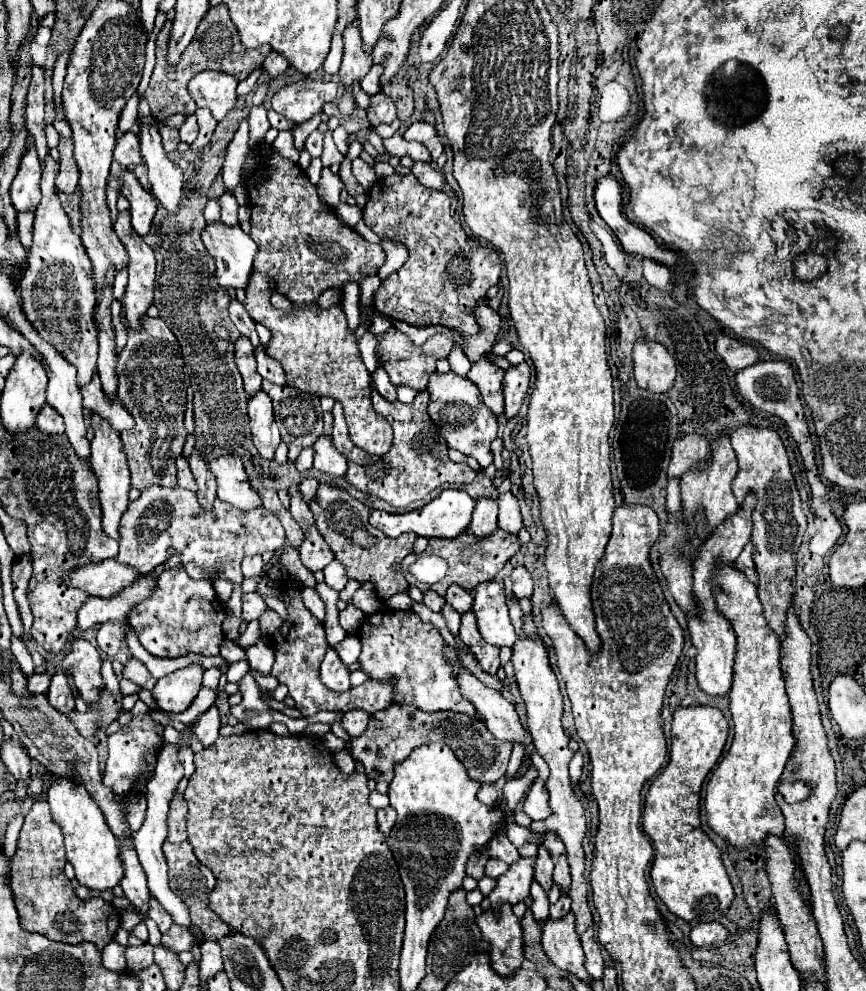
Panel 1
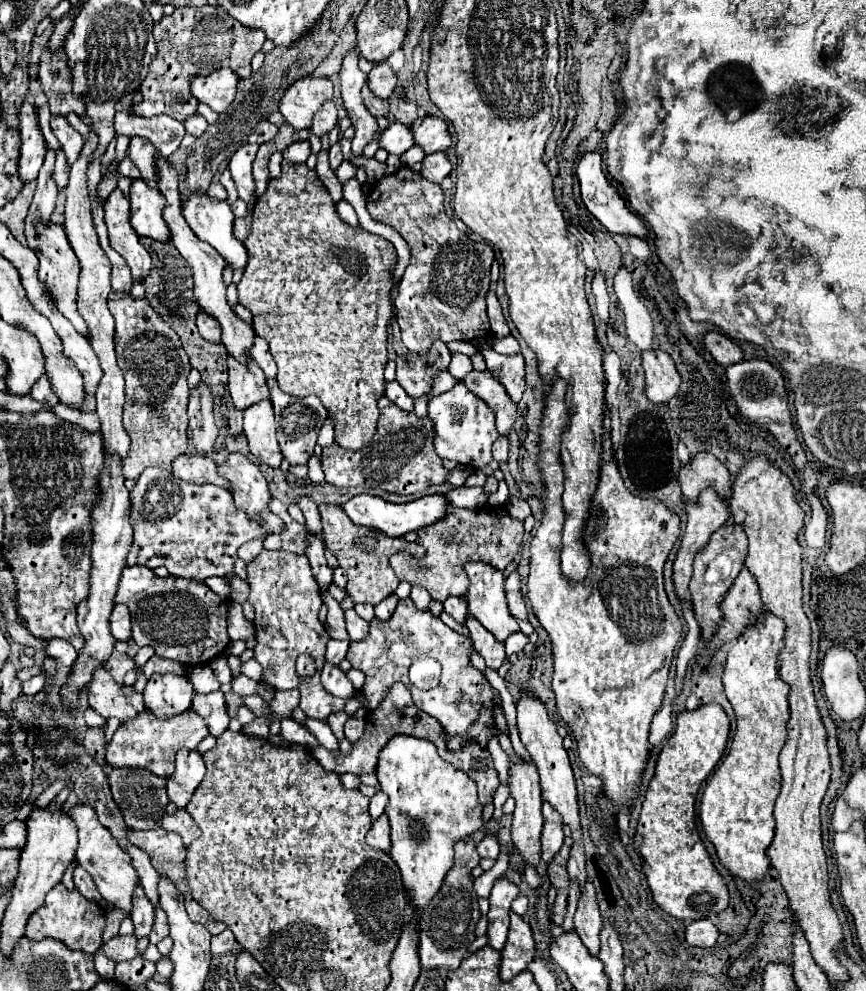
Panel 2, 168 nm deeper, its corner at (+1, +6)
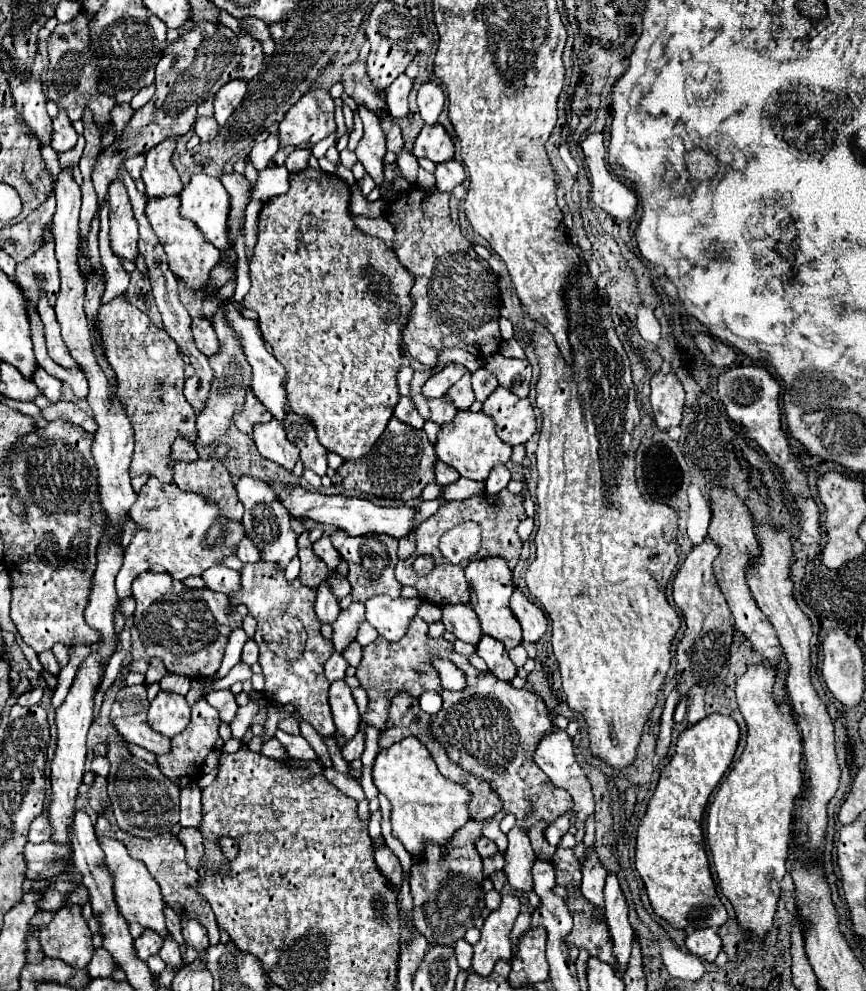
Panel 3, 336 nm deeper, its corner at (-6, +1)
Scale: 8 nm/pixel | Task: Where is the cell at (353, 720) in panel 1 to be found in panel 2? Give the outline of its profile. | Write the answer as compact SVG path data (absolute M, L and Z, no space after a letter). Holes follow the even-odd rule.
M350 718L344 726L344 734L350 742L356 742L364 734L364 718Z

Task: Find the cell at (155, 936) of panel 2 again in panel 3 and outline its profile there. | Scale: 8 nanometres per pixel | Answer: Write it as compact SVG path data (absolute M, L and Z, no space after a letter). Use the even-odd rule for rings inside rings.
M167 935L167 937L165 937L165 943L163 943L161 951L159 951L159 957L161 957L165 963L171 963L171 965L181 963L179 945L177 945L177 941L175 941L171 935Z

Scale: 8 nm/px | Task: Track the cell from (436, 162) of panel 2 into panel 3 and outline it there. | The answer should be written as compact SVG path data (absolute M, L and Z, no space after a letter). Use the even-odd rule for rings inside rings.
M449 159L449 161L443 161L443 163L437 163L437 169L435 169L435 187L439 191L445 191L445 193L451 193L455 185L461 185L465 181L465 169L461 163L457 163L455 159Z

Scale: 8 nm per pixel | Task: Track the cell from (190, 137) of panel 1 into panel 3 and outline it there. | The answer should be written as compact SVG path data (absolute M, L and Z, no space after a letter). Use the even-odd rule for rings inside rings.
M197 117L195 133L201 137L201 141L211 141L219 131L219 125L213 117Z

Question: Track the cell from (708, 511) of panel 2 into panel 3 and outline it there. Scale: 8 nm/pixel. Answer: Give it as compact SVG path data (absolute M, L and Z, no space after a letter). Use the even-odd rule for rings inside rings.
M707 537L701 545L695 545L683 565L679 567L673 581L673 599L685 617L687 631L677 645L677 661L681 675L681 697L687 697L687 691L709 679L711 683L721 683L727 675L727 659L729 647L733 643L733 623L731 611L717 587L717 579L713 573L713 559L719 555L717 543Z

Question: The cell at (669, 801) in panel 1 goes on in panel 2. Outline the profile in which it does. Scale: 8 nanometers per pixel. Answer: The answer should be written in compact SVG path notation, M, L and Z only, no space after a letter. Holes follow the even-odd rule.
M718 704L680 712L676 730L658 756L656 774L650 780L642 802L634 848L642 858L642 870L654 902L678 920L702 920L728 906L728 888L700 840L694 812L700 784L722 758L728 734L730 720Z

